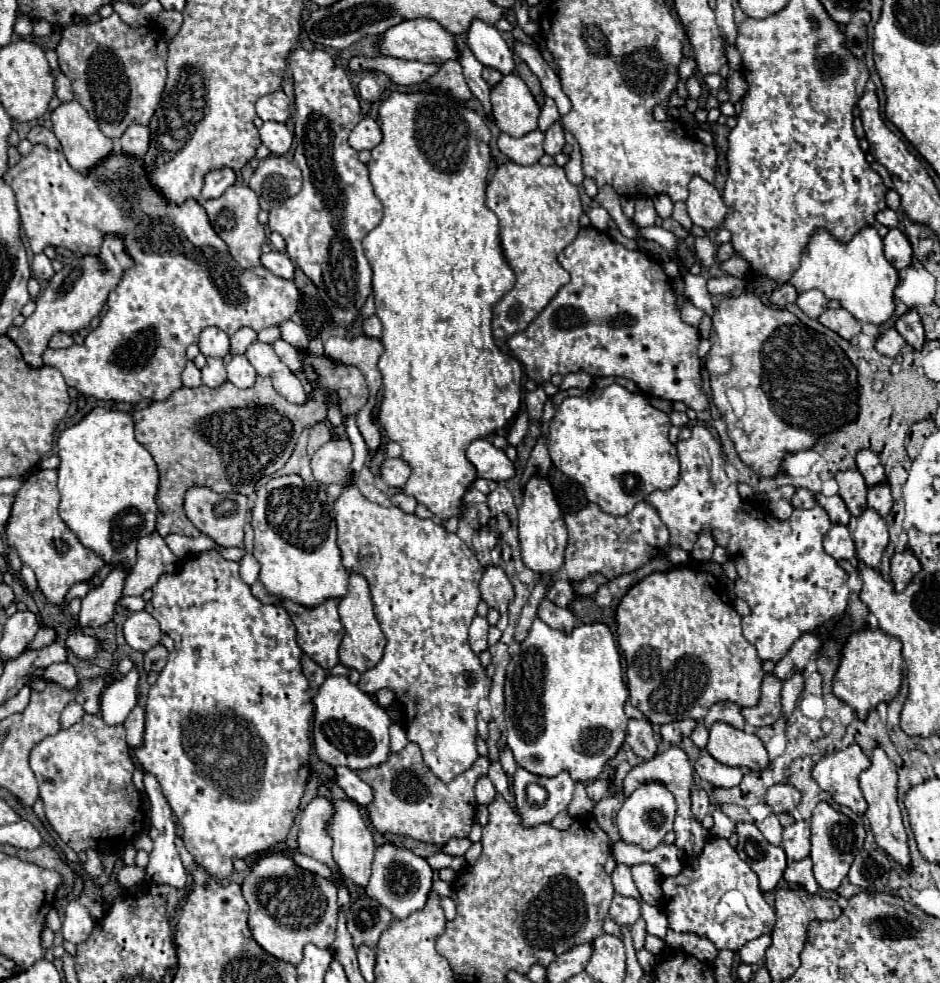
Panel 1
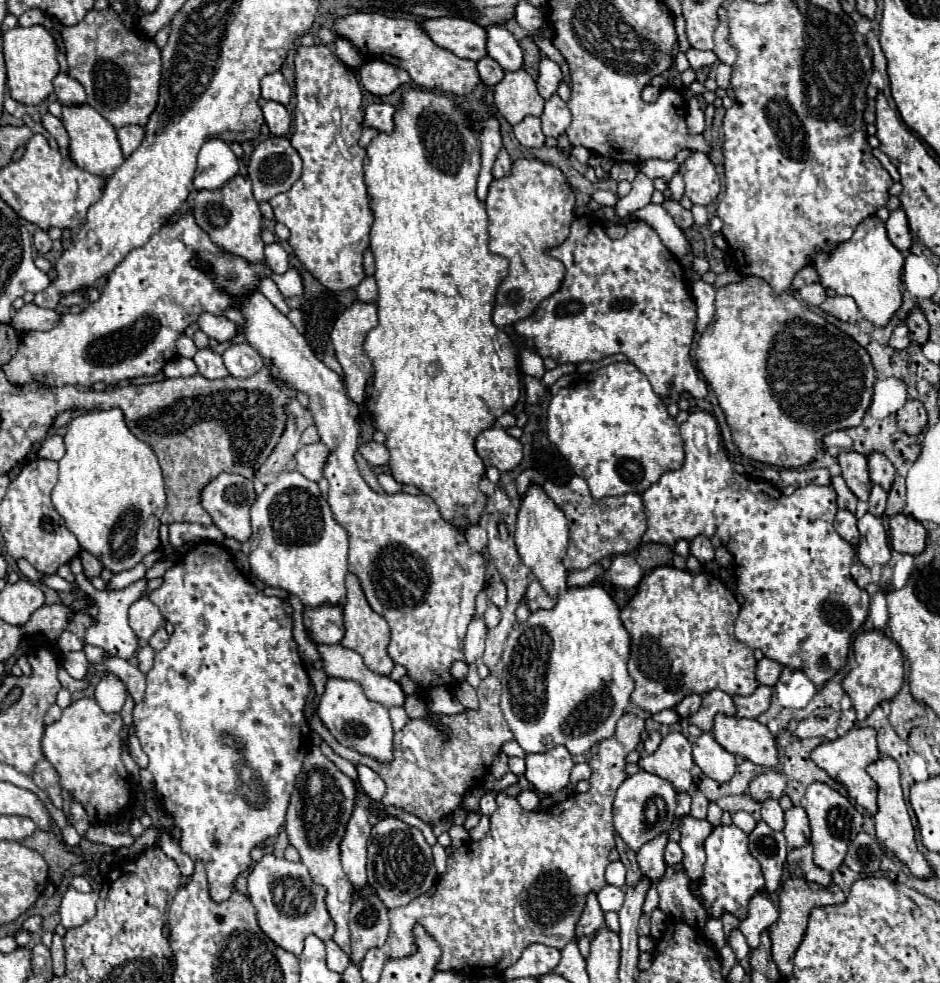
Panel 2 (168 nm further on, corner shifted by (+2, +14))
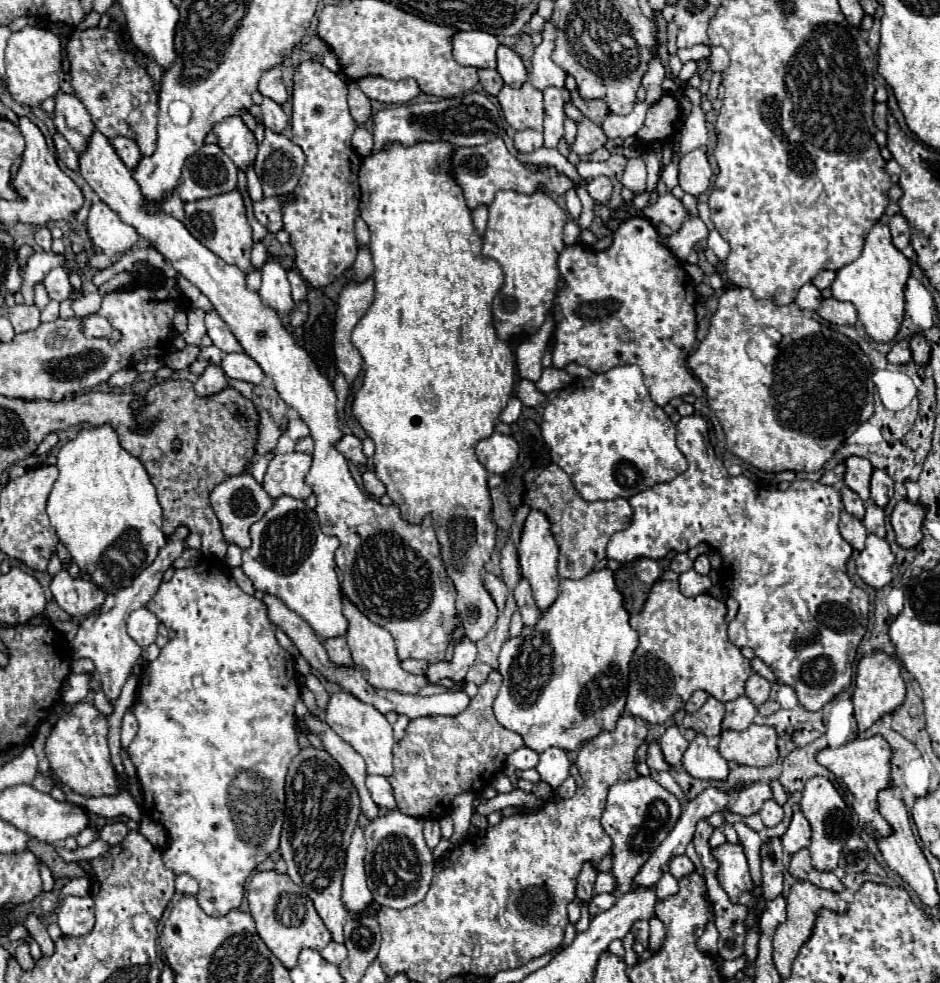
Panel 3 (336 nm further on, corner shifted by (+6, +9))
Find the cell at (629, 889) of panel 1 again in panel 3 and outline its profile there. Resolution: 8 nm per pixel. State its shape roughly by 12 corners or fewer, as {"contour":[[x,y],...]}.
{"contour":[[597,873],[595,893],[613,893],[613,873]]}

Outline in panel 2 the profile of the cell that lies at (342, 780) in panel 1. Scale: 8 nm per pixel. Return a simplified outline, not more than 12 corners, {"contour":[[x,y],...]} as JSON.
{"contour":[[357,766],[361,786],[369,798],[385,796],[385,782],[369,766]]}

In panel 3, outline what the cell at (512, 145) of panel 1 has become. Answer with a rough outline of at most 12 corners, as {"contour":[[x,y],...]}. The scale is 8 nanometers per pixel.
{"contour":[[533,129],[515,133],[519,153],[531,153],[543,145],[543,135]]}

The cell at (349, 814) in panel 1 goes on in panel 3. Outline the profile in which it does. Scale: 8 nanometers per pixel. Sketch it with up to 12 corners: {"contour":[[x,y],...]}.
{"contour":[[351,837],[343,875],[343,903],[353,915],[373,899],[365,883],[365,837]]}

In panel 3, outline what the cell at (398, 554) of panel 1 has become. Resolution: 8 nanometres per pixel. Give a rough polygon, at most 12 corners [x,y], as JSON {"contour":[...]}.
{"contour":[[93,131],[79,171],[213,303],[315,441],[307,483],[345,595],[399,659],[461,621],[433,521],[357,487],[329,379],[245,273]]}

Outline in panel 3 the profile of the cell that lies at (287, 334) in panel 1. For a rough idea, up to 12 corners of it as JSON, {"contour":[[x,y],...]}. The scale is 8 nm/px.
{"contour":[[239,189],[185,203],[183,225],[243,273],[253,247]]}

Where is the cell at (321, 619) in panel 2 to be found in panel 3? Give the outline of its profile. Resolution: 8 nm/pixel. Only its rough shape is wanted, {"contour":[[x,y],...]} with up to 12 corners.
{"contour":[[345,637],[325,639],[327,655],[333,663],[351,665]]}

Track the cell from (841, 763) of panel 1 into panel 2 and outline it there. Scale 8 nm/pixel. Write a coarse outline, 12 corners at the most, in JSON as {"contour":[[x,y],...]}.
{"contour":[[855,728],[823,742],[813,762],[845,786],[871,816],[877,784],[879,760],[877,732]]}

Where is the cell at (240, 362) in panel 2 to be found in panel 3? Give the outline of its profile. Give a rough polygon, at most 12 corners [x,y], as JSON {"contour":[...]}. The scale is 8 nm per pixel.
{"contour":[[227,353],[221,369],[229,379],[259,385],[265,377],[247,353]]}

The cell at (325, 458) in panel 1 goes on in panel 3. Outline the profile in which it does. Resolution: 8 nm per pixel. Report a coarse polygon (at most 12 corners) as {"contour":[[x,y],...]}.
{"contour":[[309,453],[275,455],[263,489],[275,499],[311,495]]}

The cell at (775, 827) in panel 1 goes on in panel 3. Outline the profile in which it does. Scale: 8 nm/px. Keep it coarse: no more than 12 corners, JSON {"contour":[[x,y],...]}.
{"contour":[[765,801],[759,815],[765,827],[783,821],[783,807]]}

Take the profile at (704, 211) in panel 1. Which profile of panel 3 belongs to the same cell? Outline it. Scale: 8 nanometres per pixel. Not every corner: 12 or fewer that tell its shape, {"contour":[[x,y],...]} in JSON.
{"contour":[[695,149],[679,163],[679,185],[699,197],[711,185],[705,151]]}

